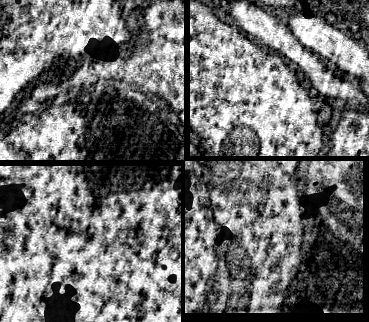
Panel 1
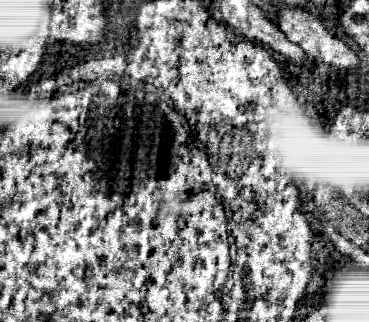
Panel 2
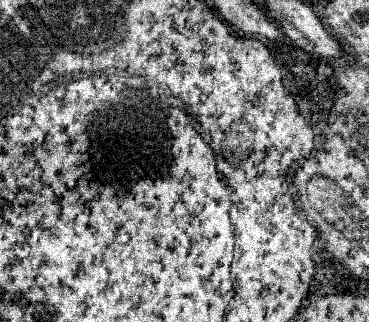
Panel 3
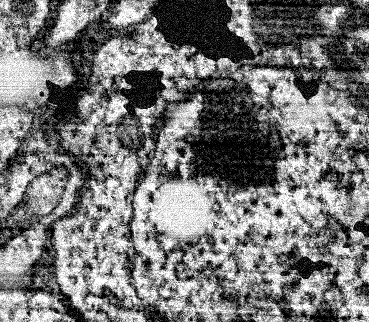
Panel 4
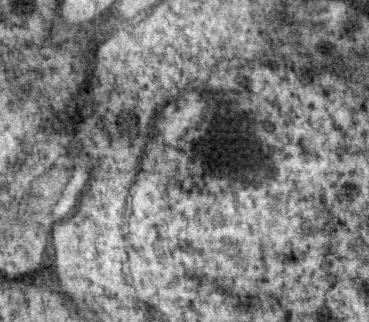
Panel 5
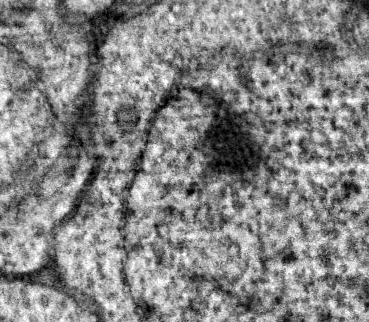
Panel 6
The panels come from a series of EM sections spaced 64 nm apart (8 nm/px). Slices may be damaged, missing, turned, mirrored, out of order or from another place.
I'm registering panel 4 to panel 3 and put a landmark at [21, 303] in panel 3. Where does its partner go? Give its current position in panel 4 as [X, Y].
[347, 303]

